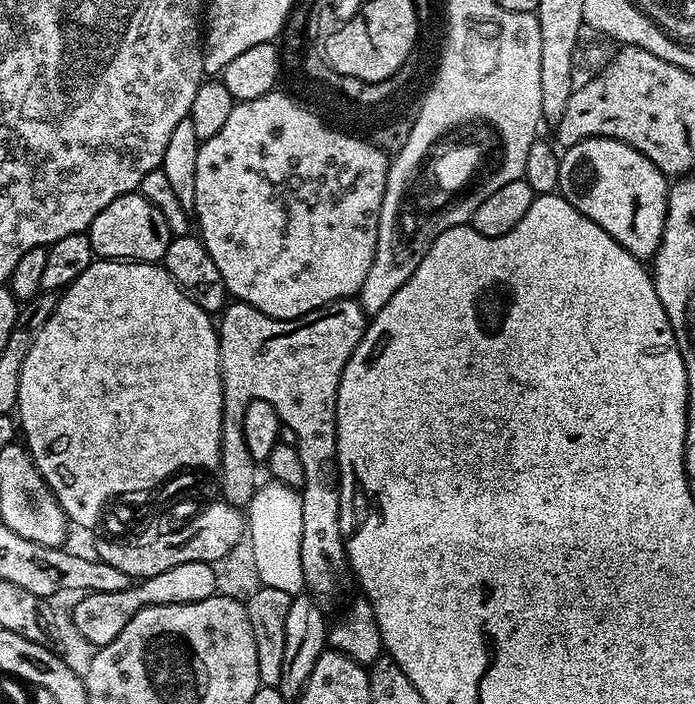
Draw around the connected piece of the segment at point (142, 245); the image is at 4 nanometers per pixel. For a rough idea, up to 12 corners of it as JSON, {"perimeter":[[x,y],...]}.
{"perimeter":[[139,191],[114,198],[87,234],[97,257],[163,261],[173,237]]}

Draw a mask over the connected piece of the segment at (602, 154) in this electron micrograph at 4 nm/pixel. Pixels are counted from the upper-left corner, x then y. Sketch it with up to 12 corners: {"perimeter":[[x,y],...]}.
{"perimeter":[[624,140],[563,149],[559,195],[641,262],[669,177]]}

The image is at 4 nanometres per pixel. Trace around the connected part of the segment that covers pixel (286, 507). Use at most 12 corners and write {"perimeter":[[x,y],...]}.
{"perimeter":[[269,479],[246,505],[265,588],[305,591],[306,500]]}

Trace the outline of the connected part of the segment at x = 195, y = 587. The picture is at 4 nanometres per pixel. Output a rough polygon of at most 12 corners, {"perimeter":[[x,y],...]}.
{"perimeter":[[182,562],[126,590],[89,592],[76,632],[109,644],[151,604],[217,595],[212,565]]}

